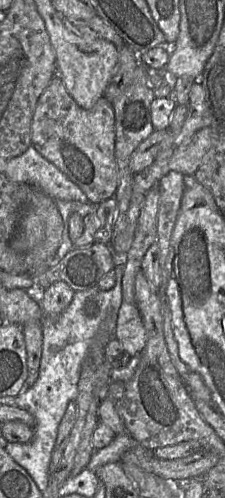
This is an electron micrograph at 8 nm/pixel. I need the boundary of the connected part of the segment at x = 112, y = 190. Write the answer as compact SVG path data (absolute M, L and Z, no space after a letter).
M54 76L37 101L31 140L35 149L74 182L90 203L99 205L115 197L119 184L115 158L115 112L105 96L91 109L83 109L68 93L62 80Z

